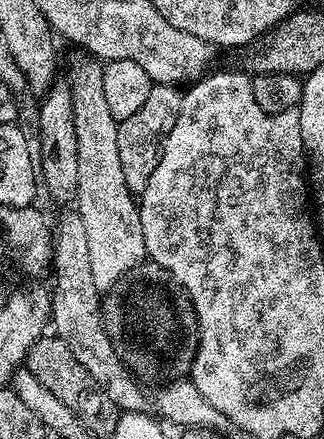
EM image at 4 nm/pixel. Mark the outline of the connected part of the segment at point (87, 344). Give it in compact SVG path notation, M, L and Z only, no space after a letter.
M75 210L62 212L65 213L60 216L58 224L55 224L54 254L51 261L56 286L55 290L53 289L51 313L54 333L67 342L71 354L86 367L95 382L107 391L108 398L118 409L124 412L146 411L151 404L150 397L149 400L145 397L144 390L139 386L140 381L126 368L105 328L103 298L92 277L87 230L84 229L82 218Z

